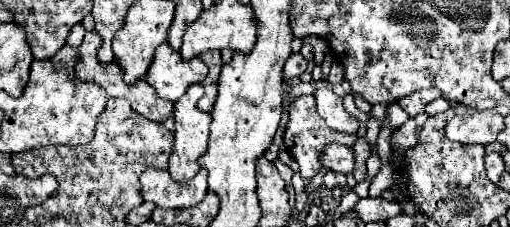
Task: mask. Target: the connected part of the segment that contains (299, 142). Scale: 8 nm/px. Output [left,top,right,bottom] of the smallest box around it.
[283,95,357,179]

